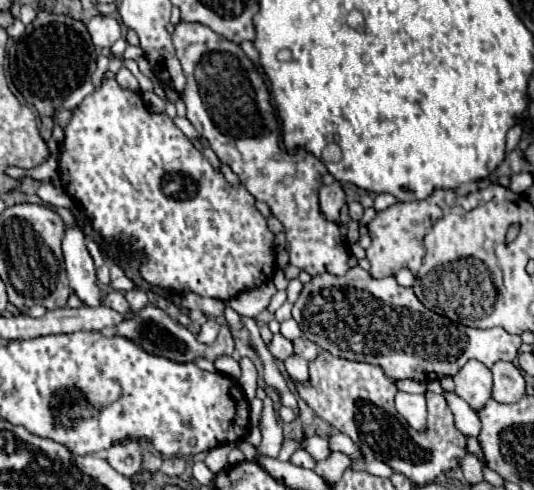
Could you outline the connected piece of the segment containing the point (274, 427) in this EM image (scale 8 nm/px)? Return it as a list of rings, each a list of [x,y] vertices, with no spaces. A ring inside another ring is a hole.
[[[266,396],[264,400],[264,408],[260,414],[260,432],[262,432],[262,444],[258,446],[258,452],[270,458],[276,458],[284,440],[282,434],[282,426],[278,420],[278,414],[274,410],[274,402]]]

